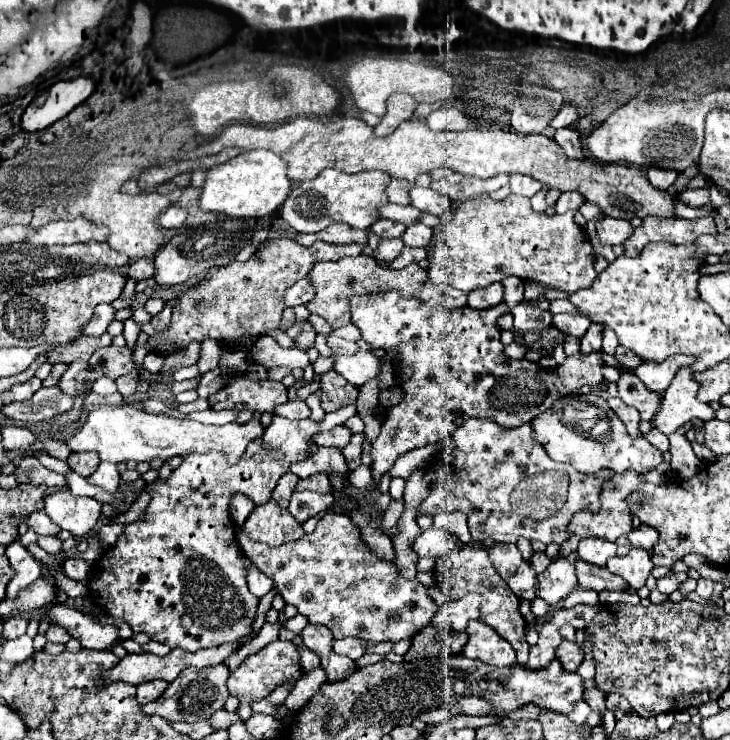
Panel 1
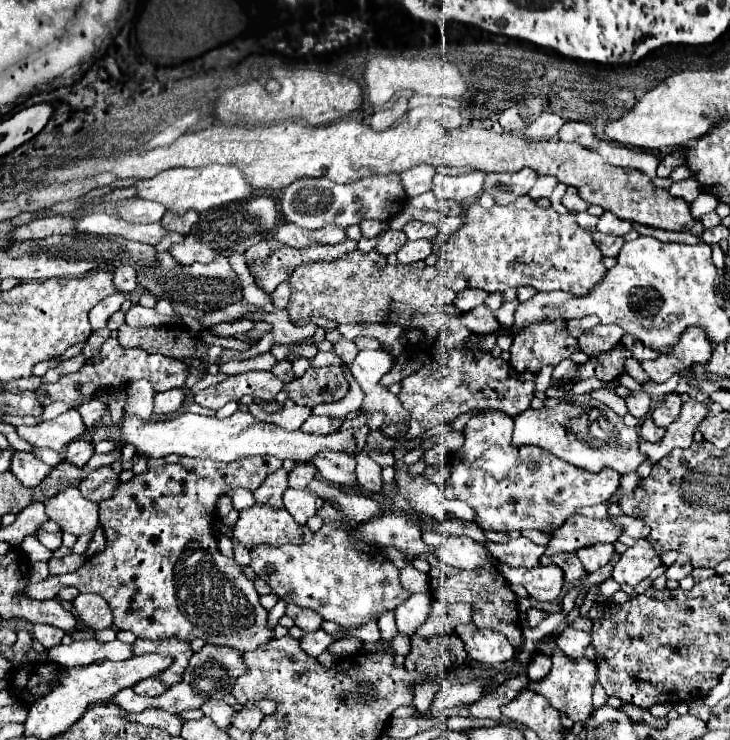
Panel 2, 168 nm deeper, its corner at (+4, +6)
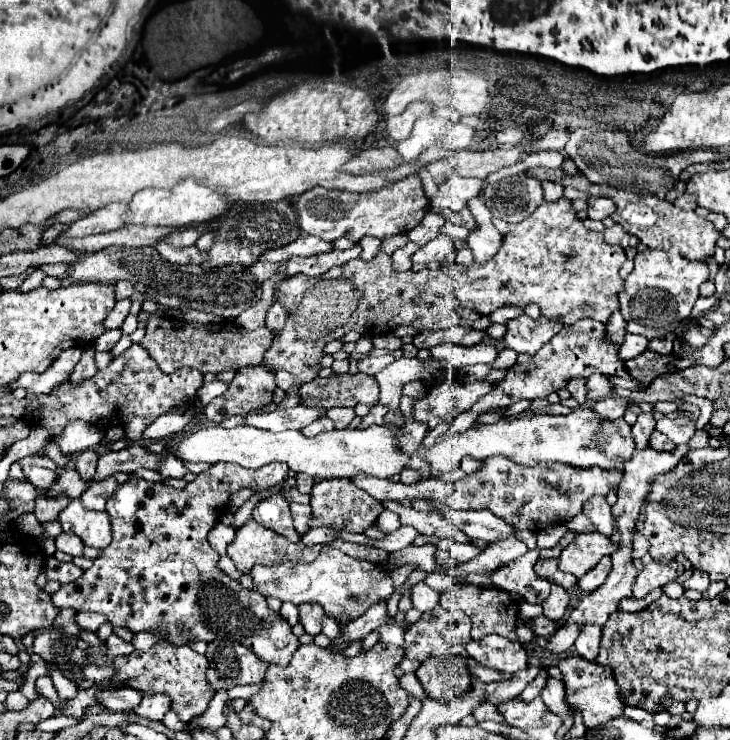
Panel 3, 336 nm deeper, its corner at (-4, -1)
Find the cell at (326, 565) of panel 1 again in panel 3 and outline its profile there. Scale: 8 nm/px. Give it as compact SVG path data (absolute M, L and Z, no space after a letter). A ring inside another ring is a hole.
M324 545L312 563L280 563L268 567L254 565L250 575L256 583L256 589L264 597L276 597L294 605L318 603L332 619L346 617L348 621L354 621L354 617L360 617L368 605L374 605L376 601L388 601L394 593L394 581L388 569L378 563L348 557L330 545Z

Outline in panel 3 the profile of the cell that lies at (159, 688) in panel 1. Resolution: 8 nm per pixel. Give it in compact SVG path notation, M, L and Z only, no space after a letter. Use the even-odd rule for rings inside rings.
M148 693L136 707L136 715L152 721L160 721L170 711L170 701L166 693Z

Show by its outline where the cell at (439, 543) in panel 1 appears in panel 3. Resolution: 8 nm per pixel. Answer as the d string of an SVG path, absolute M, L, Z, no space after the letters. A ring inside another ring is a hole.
M532 549L528 553L524 553L522 557L514 559L508 565L502 565L490 573L482 573L486 575L492 585L500 587L500 589L508 589L508 593L516 593L522 595L528 603L538 605L544 603L550 595L550 587L552 583L540 575L536 575L534 565L538 561L538 549Z

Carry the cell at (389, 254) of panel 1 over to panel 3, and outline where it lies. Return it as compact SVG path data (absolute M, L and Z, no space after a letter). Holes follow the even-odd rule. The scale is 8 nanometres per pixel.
M406 243L404 247L396 249L396 251L392 253L392 265L394 265L394 269L396 269L396 271L410 271L410 269L412 269L410 257L412 257L416 251L418 251L418 247L416 247L414 243Z

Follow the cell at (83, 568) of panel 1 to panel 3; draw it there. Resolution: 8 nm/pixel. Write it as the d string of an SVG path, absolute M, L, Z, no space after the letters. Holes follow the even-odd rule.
M54 557L48 559L48 569L46 569L46 577L48 579L54 579L58 583L72 583L76 581L78 577L82 577L82 569L72 565L72 563L58 563Z

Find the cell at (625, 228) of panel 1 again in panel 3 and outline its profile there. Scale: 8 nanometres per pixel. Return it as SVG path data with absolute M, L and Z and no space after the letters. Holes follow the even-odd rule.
M614 223L612 227L604 229L604 237L610 245L620 245L620 247L636 247L640 243L638 237L632 237L620 223Z

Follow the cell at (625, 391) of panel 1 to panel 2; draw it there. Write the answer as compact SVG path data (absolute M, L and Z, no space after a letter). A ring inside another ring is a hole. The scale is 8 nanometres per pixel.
M640 392L640 394L634 394L626 400L626 406L628 406L628 412L634 416L634 418L644 418L648 412L650 412L650 396L646 392Z

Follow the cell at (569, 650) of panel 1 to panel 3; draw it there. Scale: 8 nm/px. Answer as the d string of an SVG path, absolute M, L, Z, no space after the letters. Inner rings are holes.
M584 625L574 647L578 651L578 655L586 661L594 661L598 655L598 643L600 643L600 633L602 629L598 625Z

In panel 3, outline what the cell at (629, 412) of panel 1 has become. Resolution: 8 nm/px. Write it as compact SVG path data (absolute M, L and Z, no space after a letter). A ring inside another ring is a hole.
M608 397L608 399L596 401L592 409L604 419L620 419L628 409L628 401L618 399L618 397Z

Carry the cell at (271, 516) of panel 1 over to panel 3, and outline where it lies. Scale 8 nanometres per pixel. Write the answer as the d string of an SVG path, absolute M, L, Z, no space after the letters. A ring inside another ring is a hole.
M248 521L236 531L236 539L228 545L228 557L236 563L236 567L240 571L250 571L254 565L274 565L274 563L284 563L284 561L310 563L318 557L320 549L322 549L322 545L306 547L302 543L302 539L292 543L286 537L280 537L280 533L272 533L272 529L266 529L256 521Z

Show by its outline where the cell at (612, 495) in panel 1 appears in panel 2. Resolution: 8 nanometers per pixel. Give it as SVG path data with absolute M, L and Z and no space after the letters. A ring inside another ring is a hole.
M570 516L552 536L546 546L546 554L554 556L560 552L576 552L584 546L594 546L600 542L614 544L620 536L616 526L602 518L586 518L586 516Z

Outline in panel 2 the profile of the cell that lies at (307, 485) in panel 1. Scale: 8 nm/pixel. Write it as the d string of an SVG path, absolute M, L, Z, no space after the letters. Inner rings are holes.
M296 464L296 468L292 472L288 472L288 486L290 488L306 488L314 476L316 476L316 466Z

